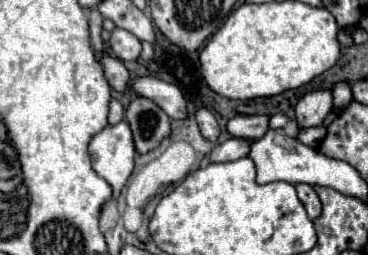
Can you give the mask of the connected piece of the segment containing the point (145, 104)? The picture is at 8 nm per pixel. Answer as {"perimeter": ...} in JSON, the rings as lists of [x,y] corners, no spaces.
{"perimeter":[[[134,98],[126,110],[126,120],[132,128],[138,154],[146,154],[170,134],[170,118],[148,98]]]}

